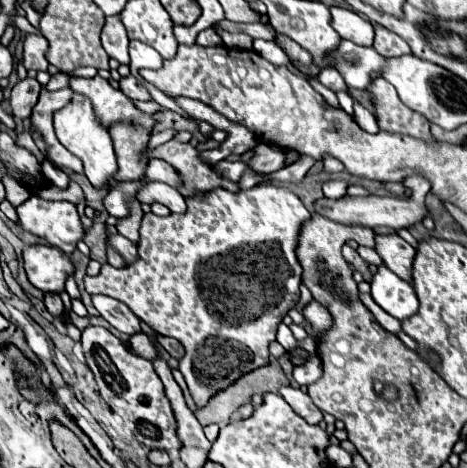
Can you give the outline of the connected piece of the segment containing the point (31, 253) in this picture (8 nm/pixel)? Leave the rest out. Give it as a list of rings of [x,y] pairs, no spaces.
[[[45,244],[27,246],[23,250],[23,264],[29,282],[45,294],[61,294],[65,290],[65,280],[75,272],[75,266],[67,254]]]

